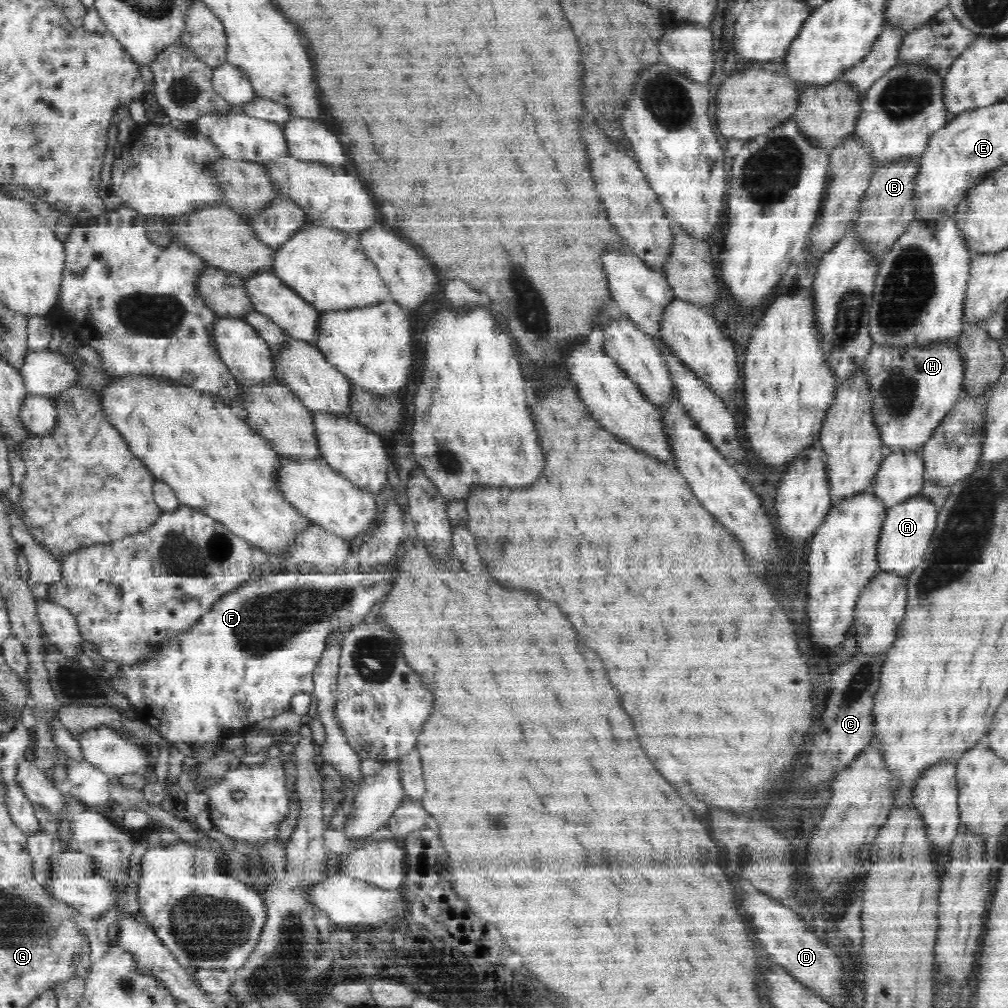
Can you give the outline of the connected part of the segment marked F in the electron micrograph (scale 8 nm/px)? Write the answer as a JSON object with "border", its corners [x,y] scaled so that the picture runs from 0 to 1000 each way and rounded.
{"border":[[[392,552],[388,557],[381,560],[378,569],[356,566],[355,564],[343,565],[339,568],[298,567],[296,564],[286,562],[270,567],[270,571],[267,569],[259,570],[257,573],[243,577],[236,581],[235,584],[227,586],[222,592],[218,592],[214,599],[190,623],[180,627],[176,632],[170,633],[157,641],[157,647],[154,649],[154,652],[146,658],[120,660],[117,669],[111,673],[111,682],[124,687],[124,689],[133,699],[137,713],[141,714],[145,719],[153,721],[161,732],[165,732],[170,738],[177,735],[182,735],[187,739],[189,736],[200,738],[207,733],[220,738],[222,732],[240,730],[246,722],[256,715],[267,711],[274,711],[281,705],[288,704],[288,694],[293,688],[299,687],[309,688],[311,687],[312,668],[323,644],[330,641],[330,637],[334,635],[335,631],[339,631],[350,621],[359,618],[361,613],[365,611],[369,599],[375,596],[381,596],[383,589],[391,581],[391,575],[395,573],[395,565],[399,565],[395,560],[397,560],[397,557]]]}

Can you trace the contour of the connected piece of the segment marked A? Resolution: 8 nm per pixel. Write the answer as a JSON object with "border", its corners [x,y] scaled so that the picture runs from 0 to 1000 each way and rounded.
{"border":[[[913,488],[889,498],[880,506],[875,530],[872,536],[870,557],[874,565],[889,565],[901,570],[915,560],[917,550],[930,523],[932,504],[926,495]]]}

